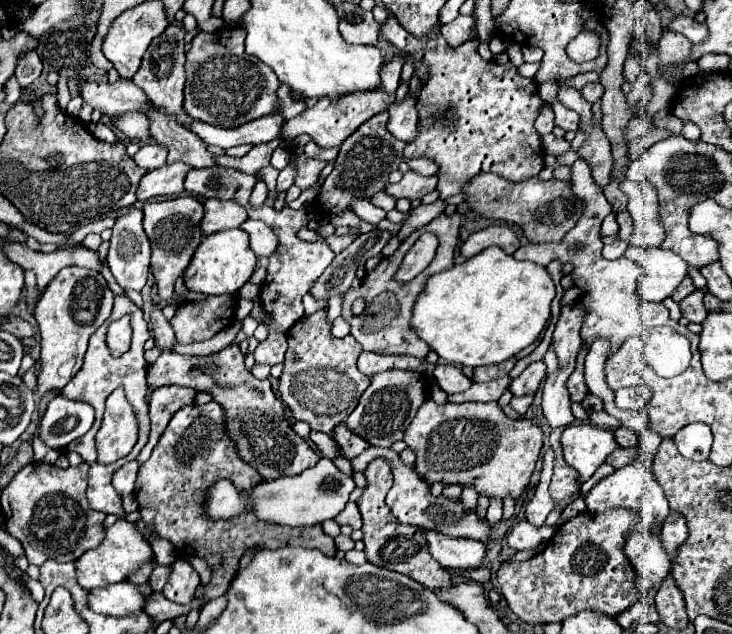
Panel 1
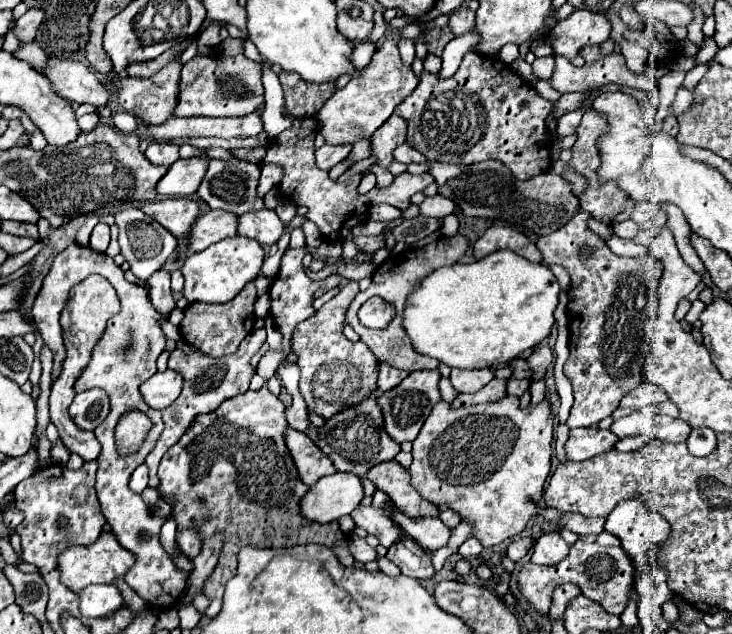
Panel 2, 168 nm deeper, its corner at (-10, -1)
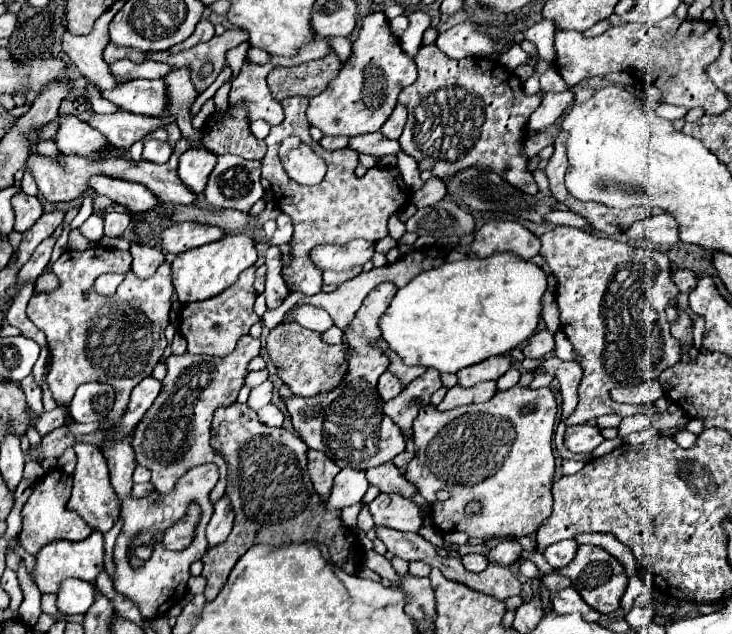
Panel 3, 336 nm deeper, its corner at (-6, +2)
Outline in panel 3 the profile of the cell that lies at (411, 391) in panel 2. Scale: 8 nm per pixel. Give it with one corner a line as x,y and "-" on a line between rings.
428,368
420,378
416,378
412,384
406,386
396,398
388,400
384,404
384,414
392,418
394,424
398,424
402,430
412,428
412,422
422,406
430,404
430,396
442,386
440,372
434,368

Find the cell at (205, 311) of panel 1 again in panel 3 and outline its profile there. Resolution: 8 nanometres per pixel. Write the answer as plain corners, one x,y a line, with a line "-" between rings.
250,266
230,288
226,288
216,298
208,298
202,302
190,302
182,306
180,312
180,334
188,342
190,354
208,354
208,356
226,356
238,344
238,340
248,334
248,330
260,322
262,318
254,312
254,266

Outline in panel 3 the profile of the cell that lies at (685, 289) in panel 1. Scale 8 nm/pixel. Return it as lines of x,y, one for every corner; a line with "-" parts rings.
680,312
678,322
672,324
672,336
674,336
676,340
680,340
680,344
682,344
682,354
690,350
690,346
692,346
692,320
690,320
688,314

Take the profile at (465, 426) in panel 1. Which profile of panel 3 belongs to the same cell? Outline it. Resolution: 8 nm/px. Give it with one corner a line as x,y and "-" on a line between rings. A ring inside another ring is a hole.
516,384
506,392
496,392
496,396
492,396
492,400
484,404
468,404
450,412
438,412
432,404
420,408
414,420
416,456
408,464
406,478
418,486
418,492
430,504
430,514
432,522
436,524
436,530
440,532
460,530
468,532
470,538
484,538
484,540
504,538
508,534
522,538
536,532
540,524
544,524
544,520
548,520
548,516
552,514
552,480
556,472
556,458
552,448
554,426
556,426
556,400
550,388
532,390
-
524,406
534,406
536,410
532,414
522,414
-
478,420
484,420
484,428
476,424
-
480,442
484,446
480,446
-
438,490
448,490
450,498
446,502
438,502
436,500
-
472,500
478,500
482,504
482,514
468,518
464,514
464,508

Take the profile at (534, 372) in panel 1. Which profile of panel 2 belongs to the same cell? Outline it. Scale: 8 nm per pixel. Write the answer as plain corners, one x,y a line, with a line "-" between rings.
538,347
538,349
534,349
534,353
526,361
528,361
528,367
532,371
532,381
540,381
546,377
548,369
552,367
554,355
552,355
550,347

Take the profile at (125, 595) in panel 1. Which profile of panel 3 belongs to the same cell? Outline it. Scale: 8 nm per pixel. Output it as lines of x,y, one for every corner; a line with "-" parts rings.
64,580
60,592
56,592
56,608
62,614
86,614
94,604
94,588
84,580

